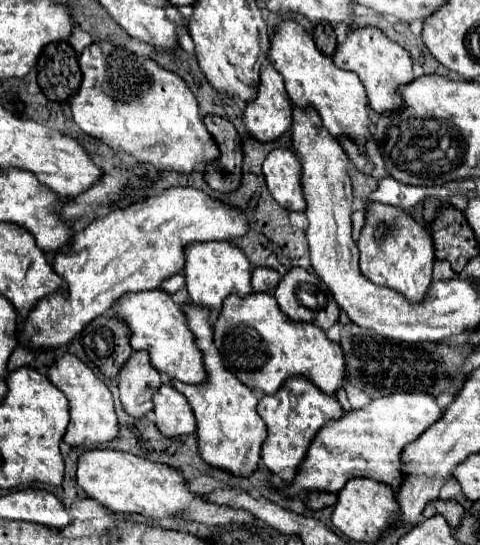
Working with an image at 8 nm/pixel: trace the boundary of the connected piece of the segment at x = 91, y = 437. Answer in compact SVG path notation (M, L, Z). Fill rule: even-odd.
M62 353L48 367L48 379L66 395L66 399L70 403L70 423L68 423L68 429L64 435L64 441L70 447L100 445L118 435L118 421L116 421L116 413L114 413L112 393L104 385L104 381L98 379L86 363L82 363L72 353Z

